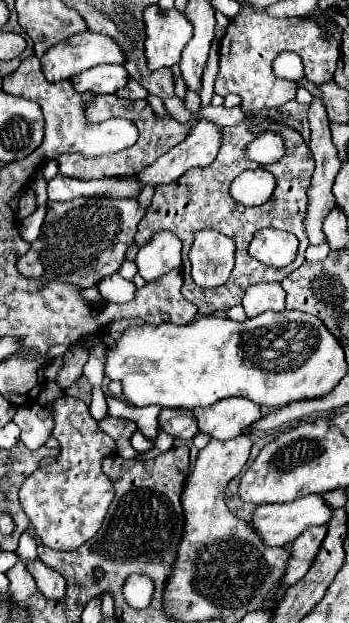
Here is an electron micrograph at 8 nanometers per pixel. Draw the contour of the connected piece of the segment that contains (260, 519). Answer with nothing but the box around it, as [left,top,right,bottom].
[251,494,331,546]

